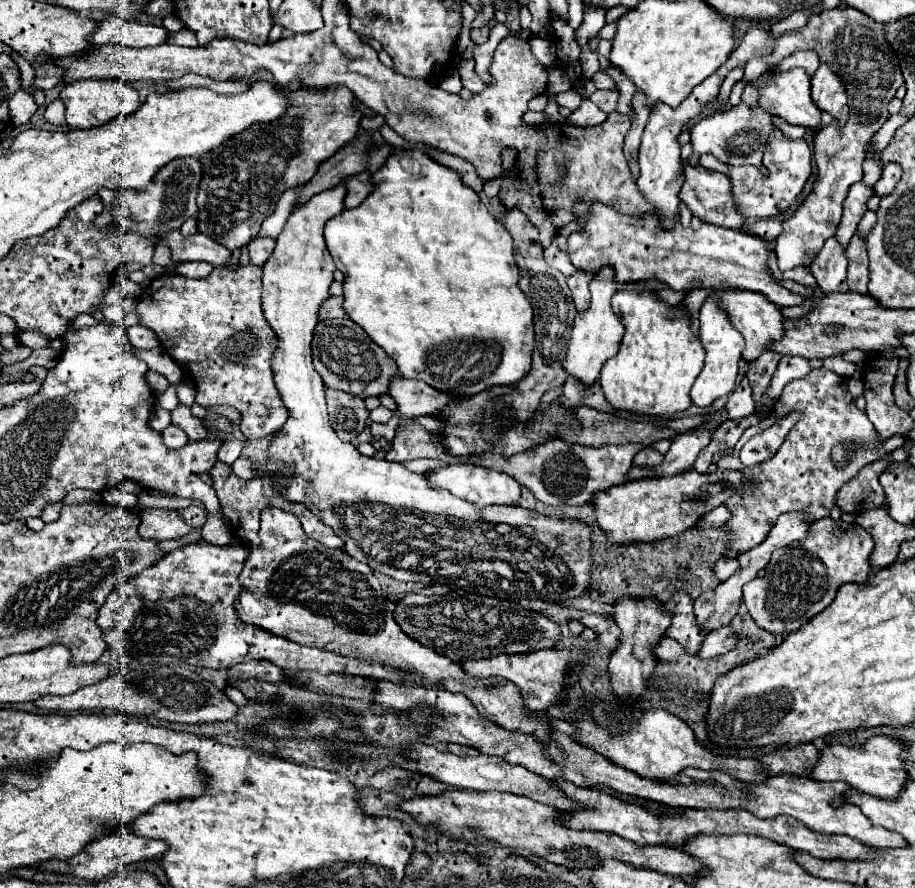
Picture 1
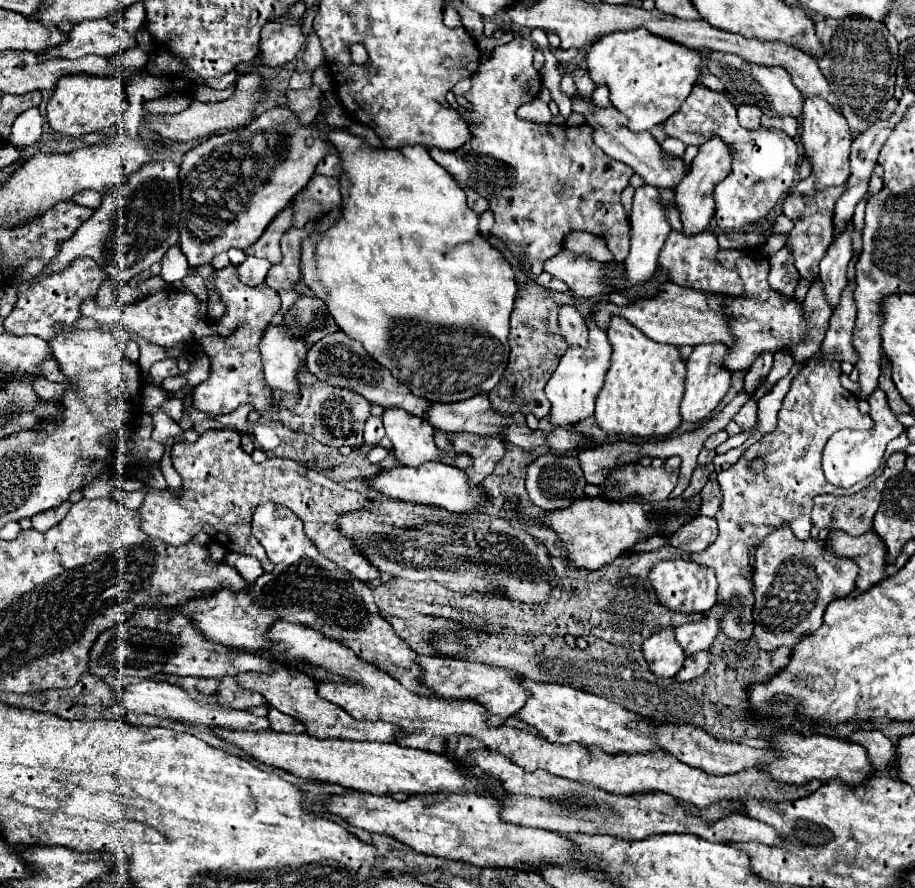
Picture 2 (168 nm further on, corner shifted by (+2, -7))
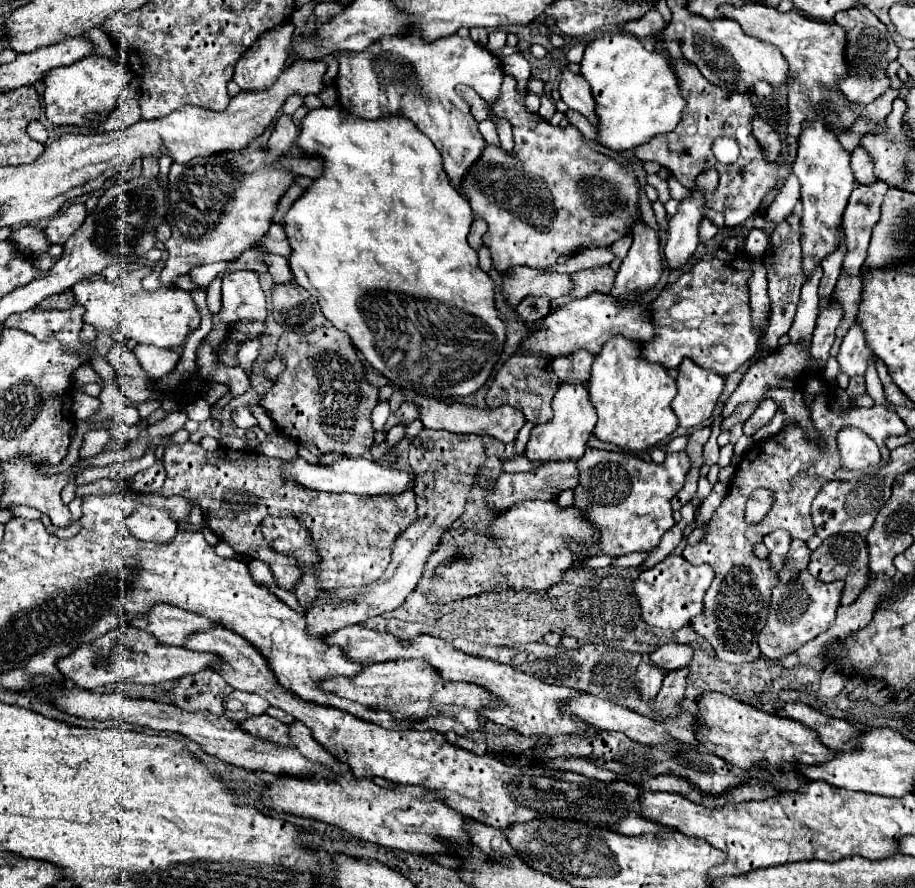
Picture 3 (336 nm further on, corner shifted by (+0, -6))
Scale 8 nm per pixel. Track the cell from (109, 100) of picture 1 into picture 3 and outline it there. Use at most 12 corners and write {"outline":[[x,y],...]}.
{"outline":[[85,56],[45,74],[47,120],[83,126],[113,112],[127,72]]}

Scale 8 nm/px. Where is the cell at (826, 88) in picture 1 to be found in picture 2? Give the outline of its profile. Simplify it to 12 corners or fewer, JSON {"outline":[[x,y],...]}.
{"outline":[[825,99],[803,105],[801,141],[817,189],[849,179],[851,133]]}

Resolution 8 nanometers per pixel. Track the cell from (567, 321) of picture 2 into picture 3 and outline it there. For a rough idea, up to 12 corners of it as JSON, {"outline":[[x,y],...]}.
{"outline":[[575,352],[551,362],[563,384],[585,384],[593,356]]}

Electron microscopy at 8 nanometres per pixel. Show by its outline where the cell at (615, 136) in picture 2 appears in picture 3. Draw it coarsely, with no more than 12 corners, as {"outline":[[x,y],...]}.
{"outline":[[561,70],[561,100],[591,124],[595,100],[581,74]]}

